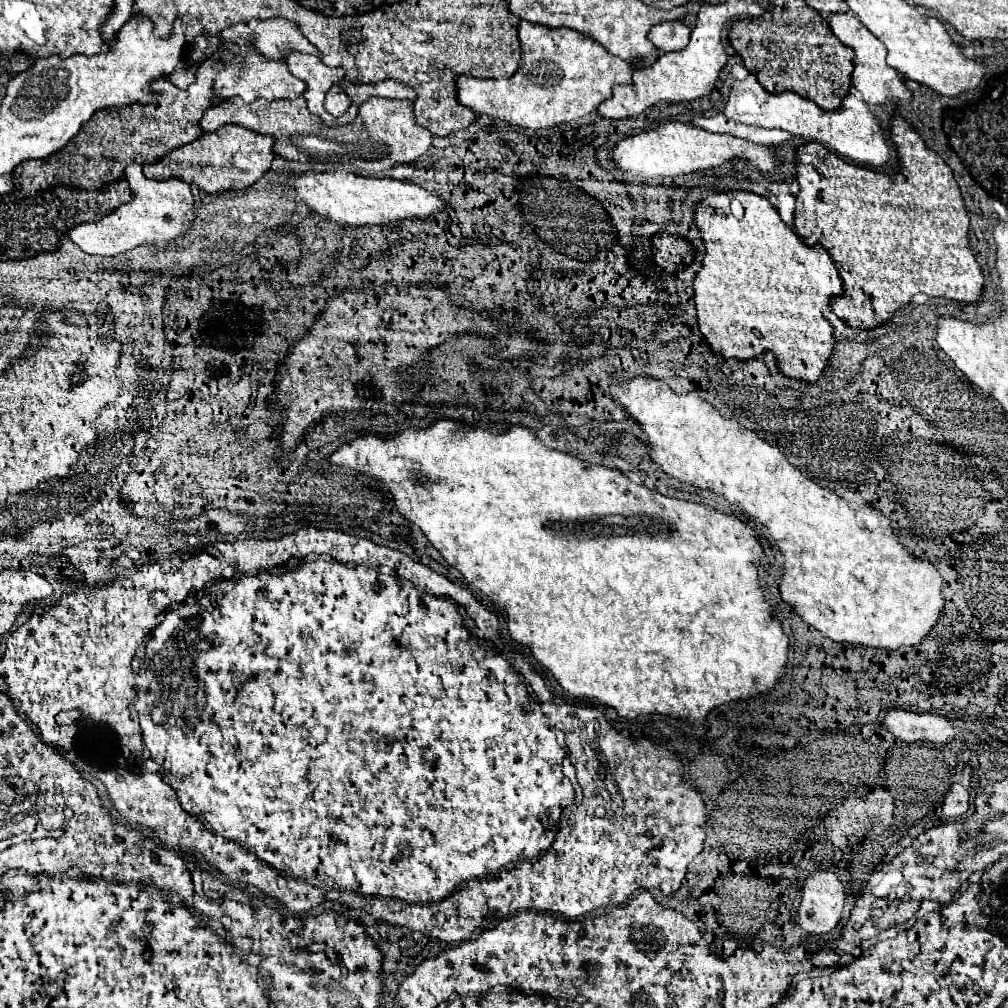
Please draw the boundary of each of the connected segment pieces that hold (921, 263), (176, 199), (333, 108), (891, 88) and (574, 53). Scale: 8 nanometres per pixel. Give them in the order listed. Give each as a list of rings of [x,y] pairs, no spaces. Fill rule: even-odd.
[[[896,108],[896,112],[892,114],[892,118],[890,118],[890,140],[894,142],[894,146],[896,146],[896,154],[898,154],[898,164],[900,164],[900,168],[898,168],[898,172],[892,172],[892,170],[876,170],[876,168],[872,168],[872,166],[860,166],[860,164],[850,164],[848,166],[848,162],[846,160],[842,160],[836,152],[832,152],[832,150],[828,150],[826,146],[822,146],[822,144],[818,144],[818,142],[806,142],[806,144],[802,144],[802,146],[798,146],[798,150],[796,150],[796,180],[798,180],[798,186],[800,186],[800,192],[796,194],[796,212],[794,212],[794,230],[808,242],[808,244],[814,244],[814,242],[820,242],[826,250],[828,250],[828,254],[830,254],[830,258],[832,258],[832,262],[834,262],[834,266],[836,266],[836,270],[838,270],[838,274],[840,274],[840,278],[842,278],[842,284],[844,284],[844,290],[842,290],[842,294],[840,296],[834,296],[830,302],[832,302],[832,310],[834,310],[834,314],[838,316],[838,318],[842,318],[848,326],[852,326],[852,328],[858,328],[858,326],[864,326],[864,328],[874,328],[874,326],[878,326],[878,324],[882,324],[882,322],[886,322],[886,320],[890,320],[892,318],[892,314],[898,310],[898,308],[902,308],[904,304],[908,304],[910,300],[912,300],[912,296],[914,294],[918,294],[918,292],[924,292],[924,294],[928,294],[928,296],[942,296],[942,298],[952,298],[952,300],[958,300],[958,302],[976,302],[978,298],[980,298],[980,290],[982,290],[982,284],[984,284],[984,278],[982,278],[982,270],[980,270],[980,266],[978,266],[978,262],[976,262],[976,258],[972,256],[972,252],[970,252],[970,248],[968,248],[968,214],[966,214],[966,208],[964,208],[964,200],[962,200],[962,196],[960,196],[960,190],[958,190],[958,184],[956,184],[956,180],[954,180],[954,176],[952,176],[952,170],[950,170],[950,166],[934,152],[934,150],[930,150],[928,146],[926,146],[926,142],[920,138],[920,134],[902,118],[902,114],[898,112],[898,108]]]
[[[136,162],[126,166],[126,180],[132,190],[130,202],[118,206],[118,210],[110,212],[108,216],[104,216],[92,224],[76,226],[76,228],[68,230],[70,240],[74,244],[78,244],[86,254],[116,256],[116,254],[132,250],[140,244],[172,240],[172,238],[184,234],[188,222],[194,218],[194,212],[192,212],[194,198],[190,192],[190,184],[148,180],[142,174],[142,166],[138,166]]]
[[[340,84],[332,86],[328,90],[328,96],[326,96],[326,110],[332,114],[332,116],[342,116],[348,108],[350,108],[352,100],[350,96],[340,88]]]
[[[840,12],[830,14],[828,24],[834,36],[854,50],[854,72],[852,72],[852,86],[862,94],[864,102],[868,104],[884,104],[884,102],[904,102],[910,100],[910,90],[904,86],[904,78],[886,64],[886,46],[852,14]]]
[[[522,20],[520,30],[520,68],[508,76],[508,78],[472,78],[466,74],[460,74],[456,78],[456,98],[462,106],[474,110],[476,114],[486,114],[494,120],[504,120],[518,128],[550,128],[564,122],[578,120],[590,112],[596,110],[606,98],[612,96],[612,88],[616,84],[628,84],[632,82],[632,68],[616,56],[610,56],[604,52],[602,46],[596,46],[592,38],[580,38],[570,28],[548,28],[540,24],[532,24]]]

